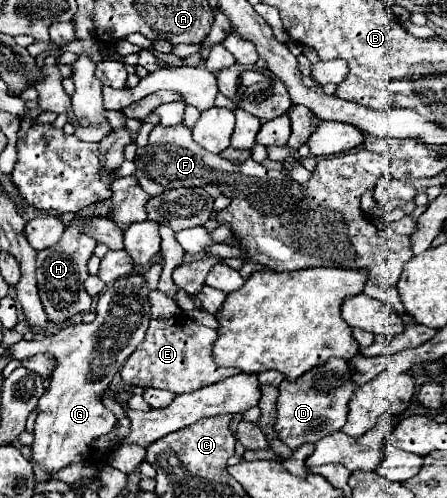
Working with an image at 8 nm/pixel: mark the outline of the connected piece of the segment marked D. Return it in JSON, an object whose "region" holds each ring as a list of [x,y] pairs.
{"region":[[[331,358],[327,364],[313,368],[311,372],[299,376],[295,382],[283,380],[279,386],[277,398],[277,418],[275,418],[275,432],[289,450],[297,450],[303,444],[315,444],[317,440],[337,432],[347,422],[347,404],[355,392],[355,384],[351,382],[351,368],[347,360]]]}

